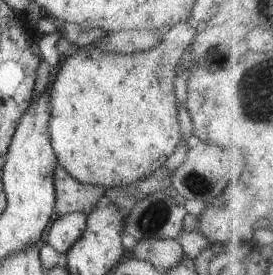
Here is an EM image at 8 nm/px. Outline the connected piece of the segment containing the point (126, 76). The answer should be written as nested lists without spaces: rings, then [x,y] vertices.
[[[179,22],[162,36],[157,46],[145,52],[124,55],[103,52],[97,46],[89,45],[65,58],[49,96],[49,138],[58,164],[75,180],[107,189],[129,186],[164,166],[182,141],[173,82],[179,62],[196,36],[196,28],[187,22]]]

